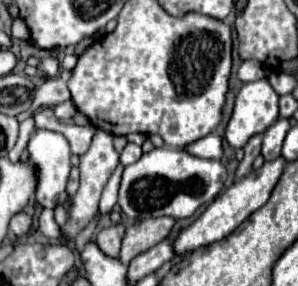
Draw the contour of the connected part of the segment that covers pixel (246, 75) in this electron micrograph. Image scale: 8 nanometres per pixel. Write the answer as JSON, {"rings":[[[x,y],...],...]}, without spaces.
{"rings":[[[247,60],[239,66],[239,72],[237,72],[237,78],[247,84],[247,82],[255,82],[255,80],[261,80],[265,76],[265,68],[257,62],[257,60]]]}

